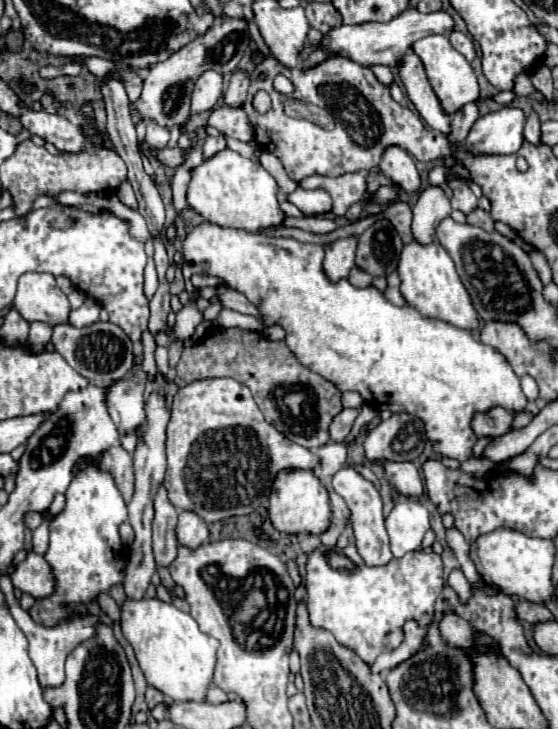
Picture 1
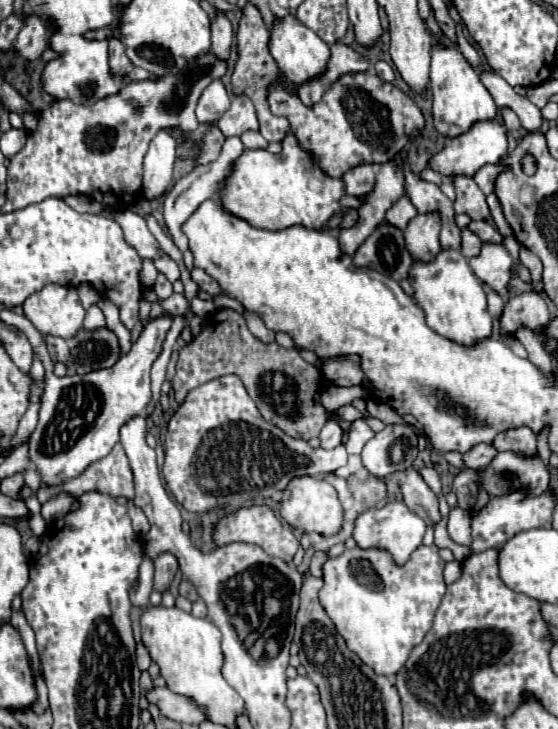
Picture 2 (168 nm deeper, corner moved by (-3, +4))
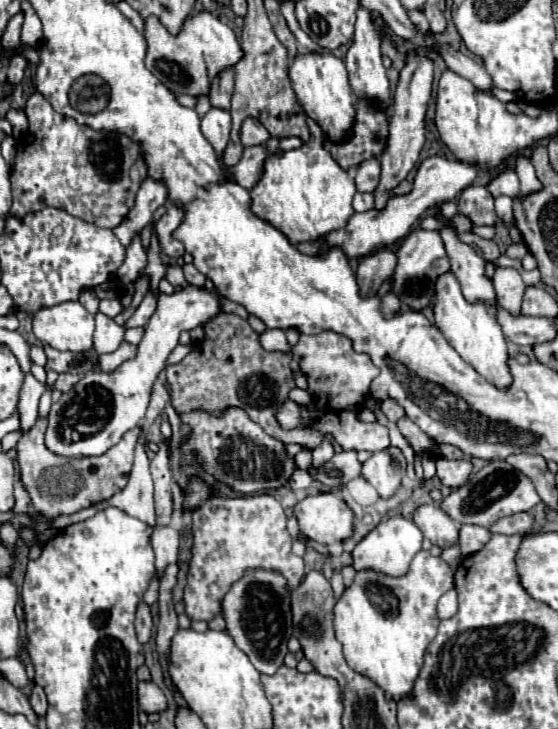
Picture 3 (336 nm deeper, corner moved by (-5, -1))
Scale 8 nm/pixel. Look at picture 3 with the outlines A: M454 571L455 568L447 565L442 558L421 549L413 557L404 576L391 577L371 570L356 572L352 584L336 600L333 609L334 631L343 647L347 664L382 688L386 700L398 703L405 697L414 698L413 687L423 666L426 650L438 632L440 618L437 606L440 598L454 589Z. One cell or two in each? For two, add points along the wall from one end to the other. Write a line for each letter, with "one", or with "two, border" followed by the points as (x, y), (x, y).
A: one

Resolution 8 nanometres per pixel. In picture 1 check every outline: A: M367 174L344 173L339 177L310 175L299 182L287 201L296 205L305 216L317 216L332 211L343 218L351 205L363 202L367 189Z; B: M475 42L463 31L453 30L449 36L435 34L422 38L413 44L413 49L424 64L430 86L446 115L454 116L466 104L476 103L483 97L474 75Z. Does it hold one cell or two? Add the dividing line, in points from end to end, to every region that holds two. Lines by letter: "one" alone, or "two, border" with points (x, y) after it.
A: two, border (299, 186), (307, 189), (322, 188), (325, 190), (332, 202), (331, 209)
B: two, border (448, 36), (449, 42), (472, 63)

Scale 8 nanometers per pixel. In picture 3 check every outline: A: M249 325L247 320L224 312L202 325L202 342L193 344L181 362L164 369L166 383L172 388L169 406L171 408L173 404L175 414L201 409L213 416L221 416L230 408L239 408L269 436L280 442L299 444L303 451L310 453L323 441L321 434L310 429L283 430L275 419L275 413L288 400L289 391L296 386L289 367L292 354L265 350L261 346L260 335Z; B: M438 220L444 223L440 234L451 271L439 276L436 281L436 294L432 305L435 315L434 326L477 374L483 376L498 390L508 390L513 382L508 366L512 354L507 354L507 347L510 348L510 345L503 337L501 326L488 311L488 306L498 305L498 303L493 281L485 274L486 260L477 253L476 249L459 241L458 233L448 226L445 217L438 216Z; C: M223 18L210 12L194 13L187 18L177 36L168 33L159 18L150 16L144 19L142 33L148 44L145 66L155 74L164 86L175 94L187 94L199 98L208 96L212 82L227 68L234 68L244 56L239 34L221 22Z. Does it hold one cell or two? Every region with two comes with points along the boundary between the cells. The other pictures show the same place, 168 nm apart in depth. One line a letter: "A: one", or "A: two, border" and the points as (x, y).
A: one
B: two, border (450, 271), (458, 281), (461, 293), (466, 299), (470, 302), (480, 301), (487, 307)
C: one

